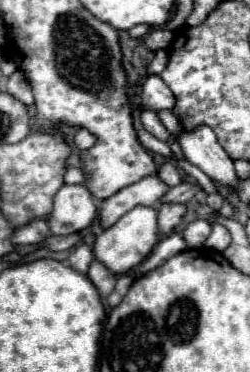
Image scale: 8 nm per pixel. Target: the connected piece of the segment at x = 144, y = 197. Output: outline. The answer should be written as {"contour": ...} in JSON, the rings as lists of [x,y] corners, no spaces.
{"contour":[[[158,176],[142,178],[140,182],[122,188],[114,196],[106,198],[98,206],[98,218],[102,228],[114,226],[128,210],[136,206],[154,206],[156,200],[168,190],[168,186]]]}

